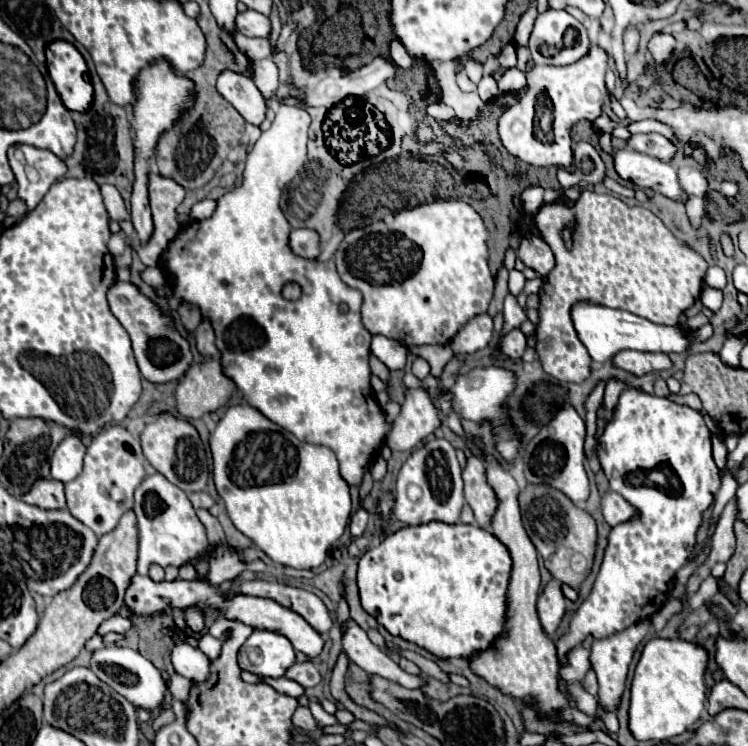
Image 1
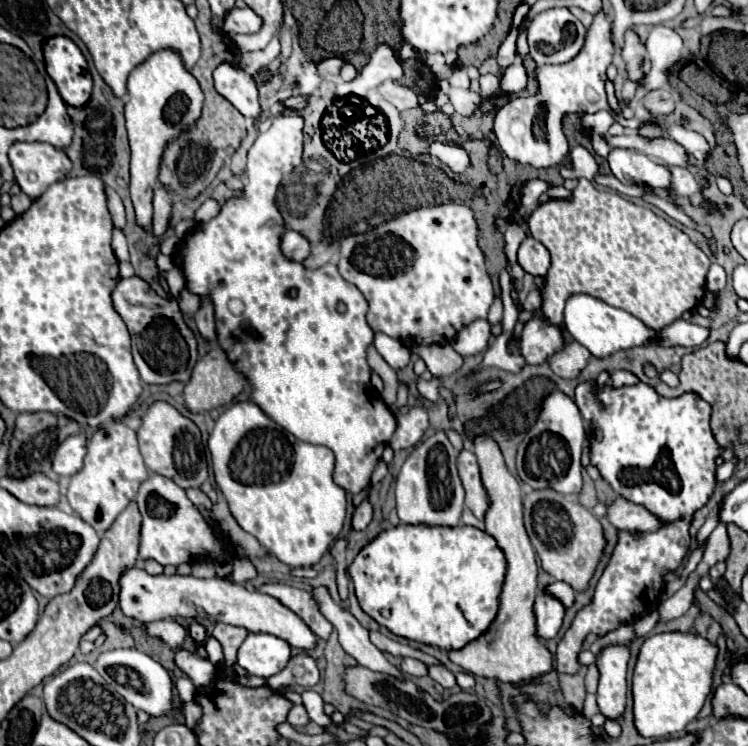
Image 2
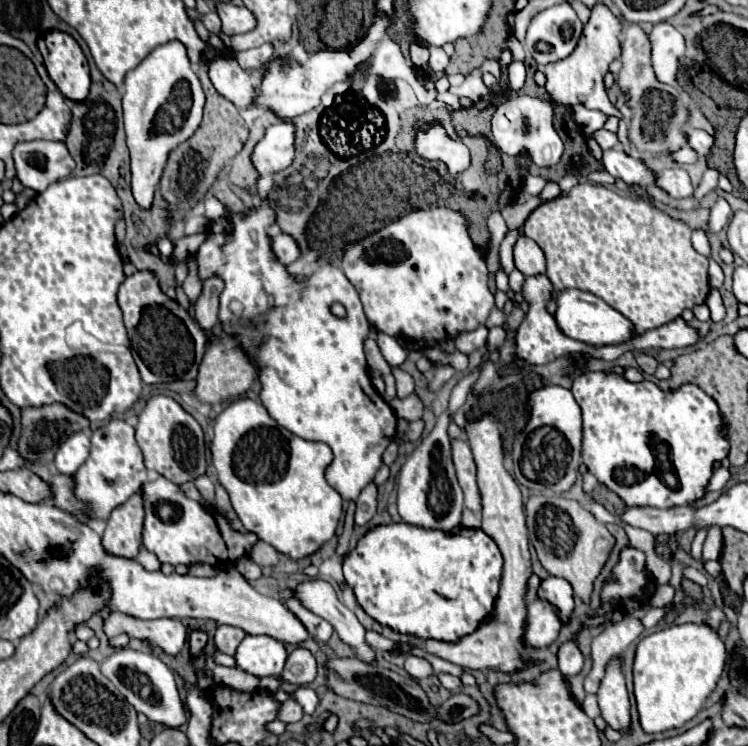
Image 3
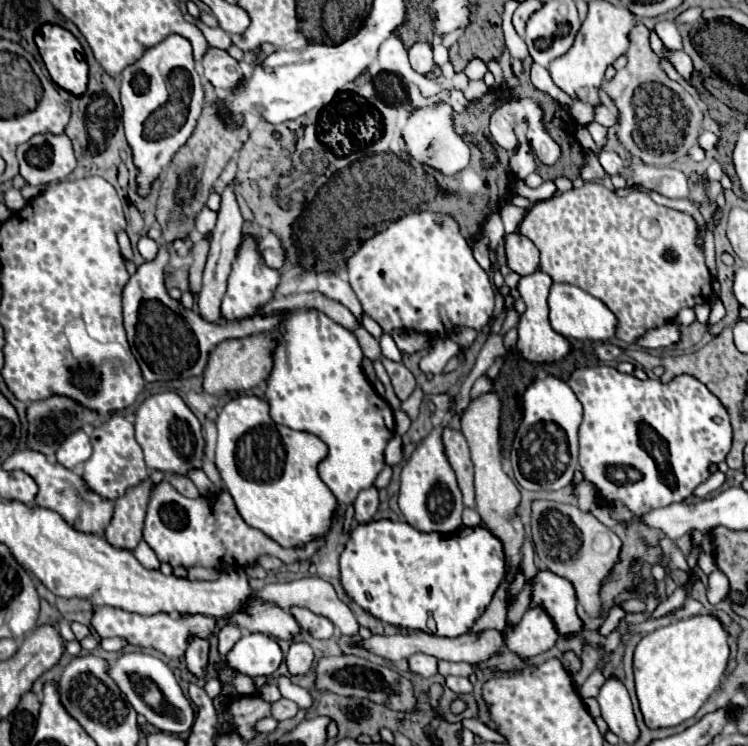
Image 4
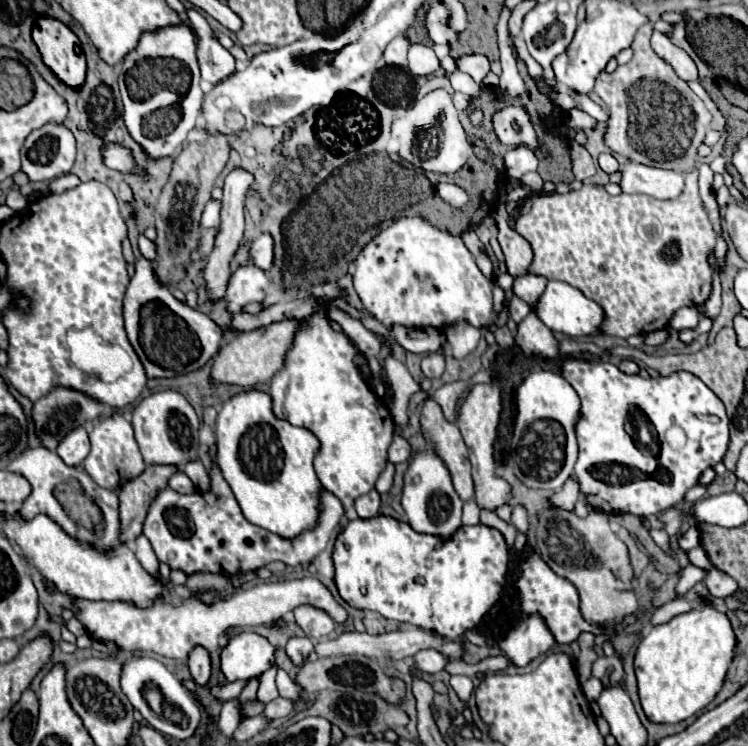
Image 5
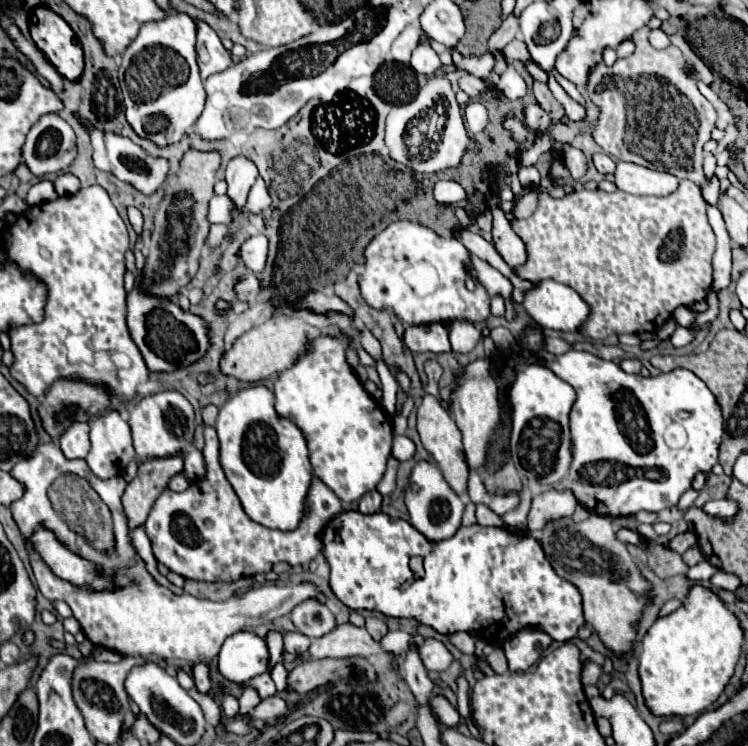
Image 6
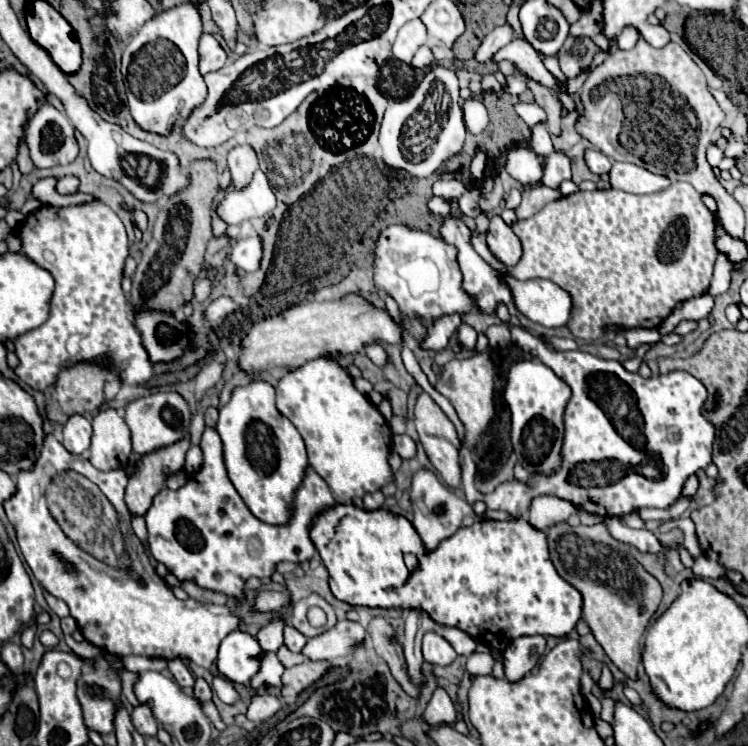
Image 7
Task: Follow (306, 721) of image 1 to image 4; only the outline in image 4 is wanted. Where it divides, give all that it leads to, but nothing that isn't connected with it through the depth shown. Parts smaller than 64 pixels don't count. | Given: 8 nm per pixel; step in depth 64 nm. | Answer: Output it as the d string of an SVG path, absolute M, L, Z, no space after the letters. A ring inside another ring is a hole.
M278 700L272 704L272 716L276 720L288 720L288 718L294 718L298 714L298 704L292 702L292 700Z

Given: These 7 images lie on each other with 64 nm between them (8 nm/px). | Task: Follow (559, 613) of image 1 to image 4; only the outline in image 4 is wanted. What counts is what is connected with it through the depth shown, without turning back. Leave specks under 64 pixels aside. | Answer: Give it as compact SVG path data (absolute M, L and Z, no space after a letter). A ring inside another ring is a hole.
M540 606L528 608L522 620L512 626L512 630L506 628L504 632L506 646L520 658L530 658L550 650L556 644L558 636L560 634L556 630L554 620Z

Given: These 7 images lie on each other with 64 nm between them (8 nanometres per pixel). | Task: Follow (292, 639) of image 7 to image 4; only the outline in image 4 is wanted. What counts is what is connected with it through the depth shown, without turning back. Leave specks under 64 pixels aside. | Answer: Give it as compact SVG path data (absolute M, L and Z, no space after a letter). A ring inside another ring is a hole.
M292 642L286 654L286 666L290 676L306 676L314 666L314 652L306 642Z

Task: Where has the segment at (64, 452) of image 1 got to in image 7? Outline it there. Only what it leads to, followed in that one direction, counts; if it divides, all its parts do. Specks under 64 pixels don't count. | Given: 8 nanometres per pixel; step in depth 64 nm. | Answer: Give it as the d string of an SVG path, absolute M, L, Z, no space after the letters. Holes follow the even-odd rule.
M72 416L64 426L62 444L70 454L84 454L90 448L92 426L90 420L84 416Z

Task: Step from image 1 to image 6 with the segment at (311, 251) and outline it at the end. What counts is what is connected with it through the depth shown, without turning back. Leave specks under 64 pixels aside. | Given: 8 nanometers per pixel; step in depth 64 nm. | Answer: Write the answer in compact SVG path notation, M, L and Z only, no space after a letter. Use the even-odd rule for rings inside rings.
M252 236L240 248L240 258L252 272L262 272L268 260L268 238L266 236Z

